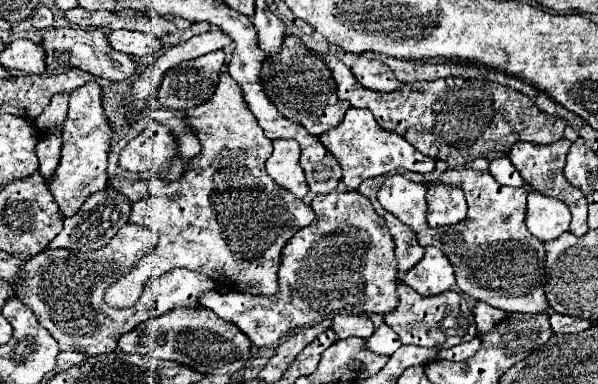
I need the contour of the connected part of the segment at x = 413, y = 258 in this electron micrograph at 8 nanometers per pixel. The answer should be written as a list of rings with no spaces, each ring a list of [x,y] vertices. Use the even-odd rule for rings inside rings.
[[[385,214],[383,218],[385,218],[389,234],[395,242],[395,260],[403,260],[403,262],[407,262],[407,266],[413,268],[423,258],[425,248],[419,246],[415,234],[407,226],[401,226],[401,222],[397,222],[397,218],[393,218],[391,214]]]

